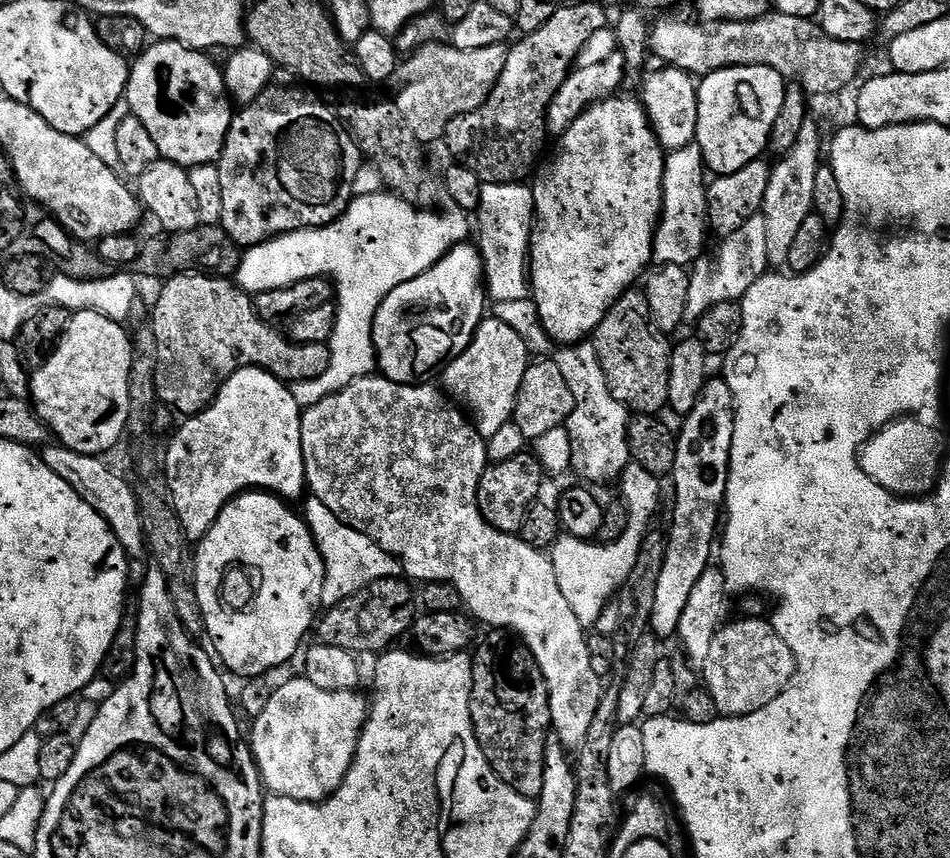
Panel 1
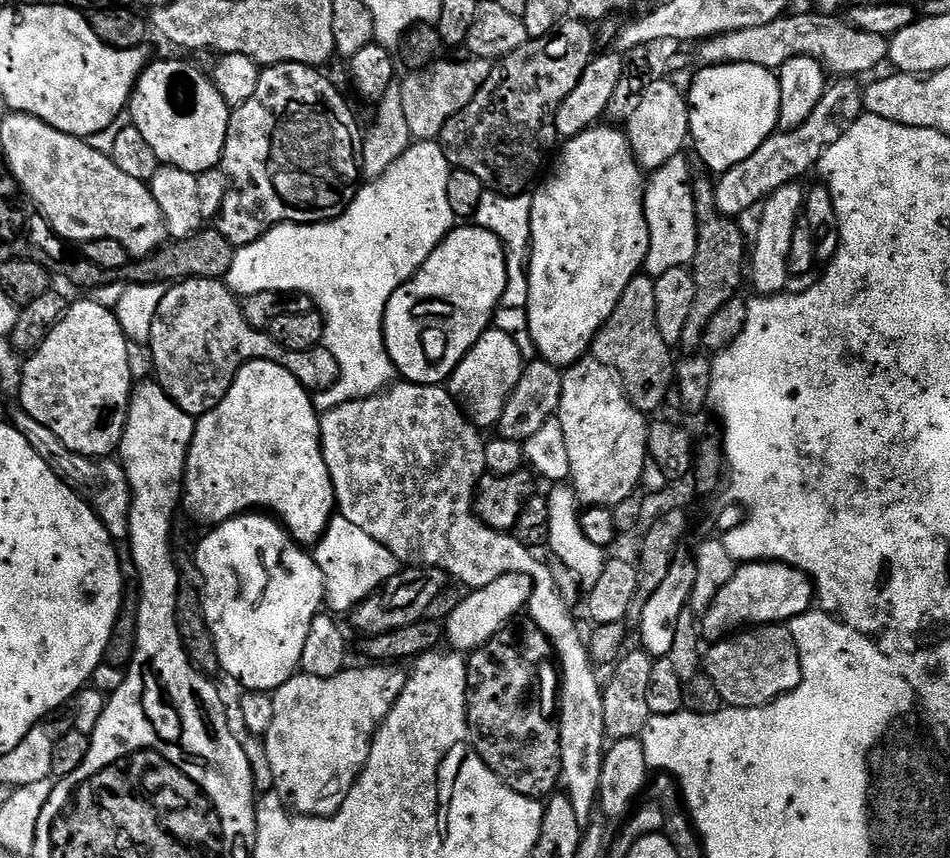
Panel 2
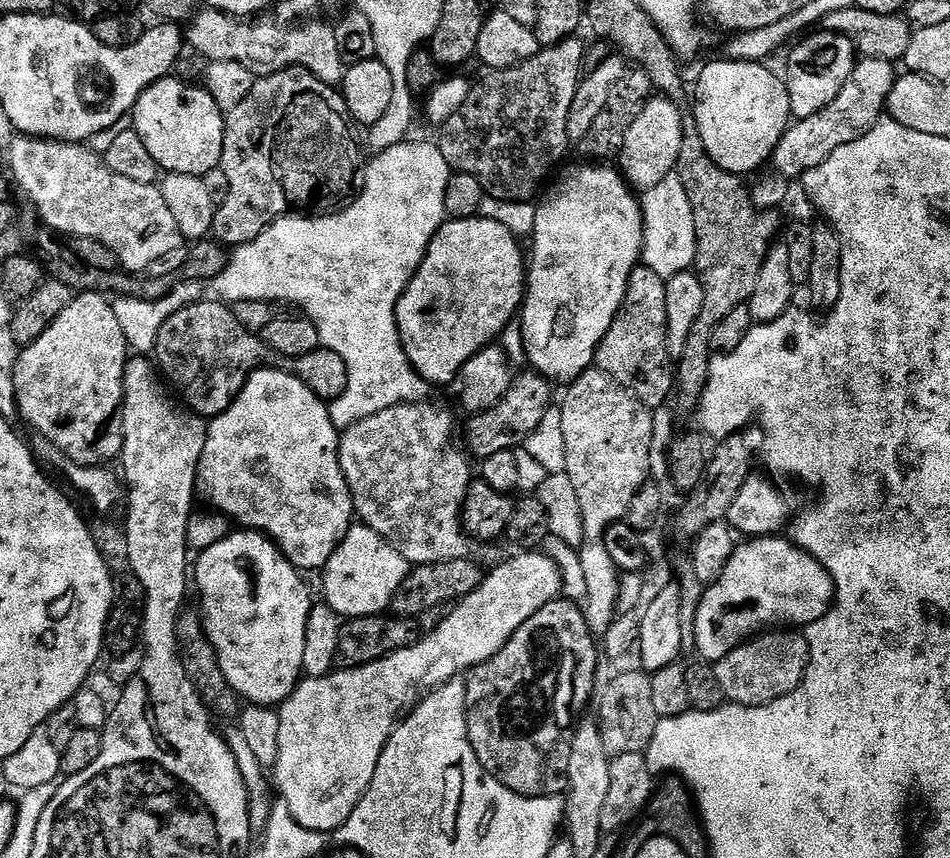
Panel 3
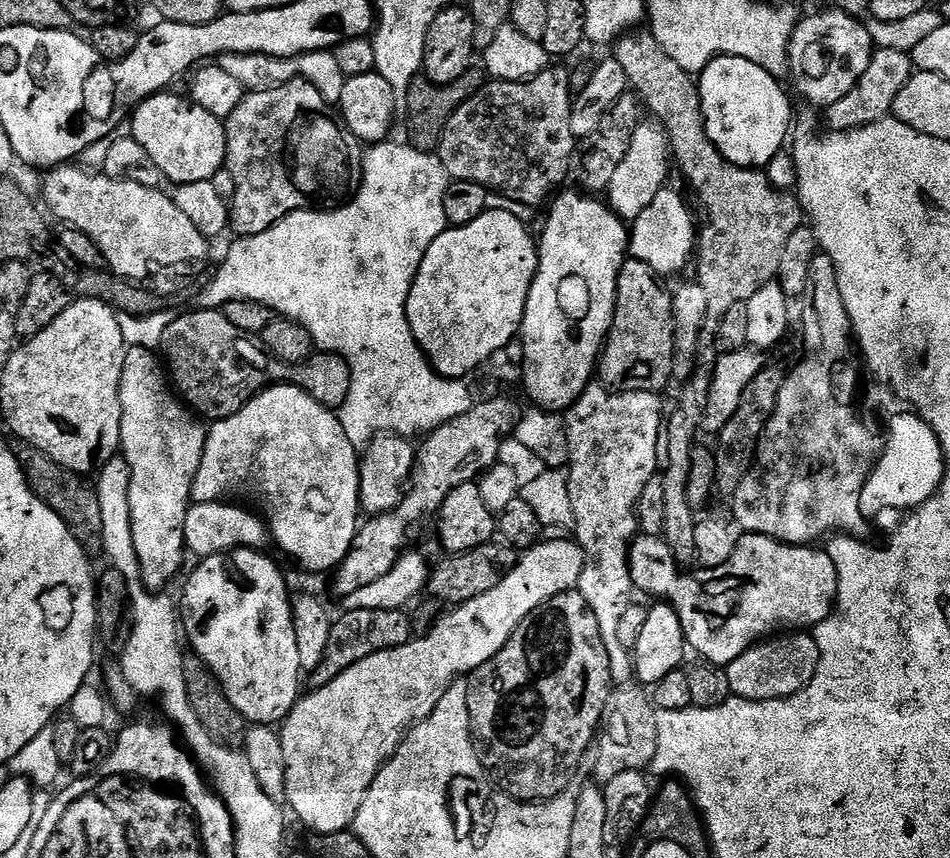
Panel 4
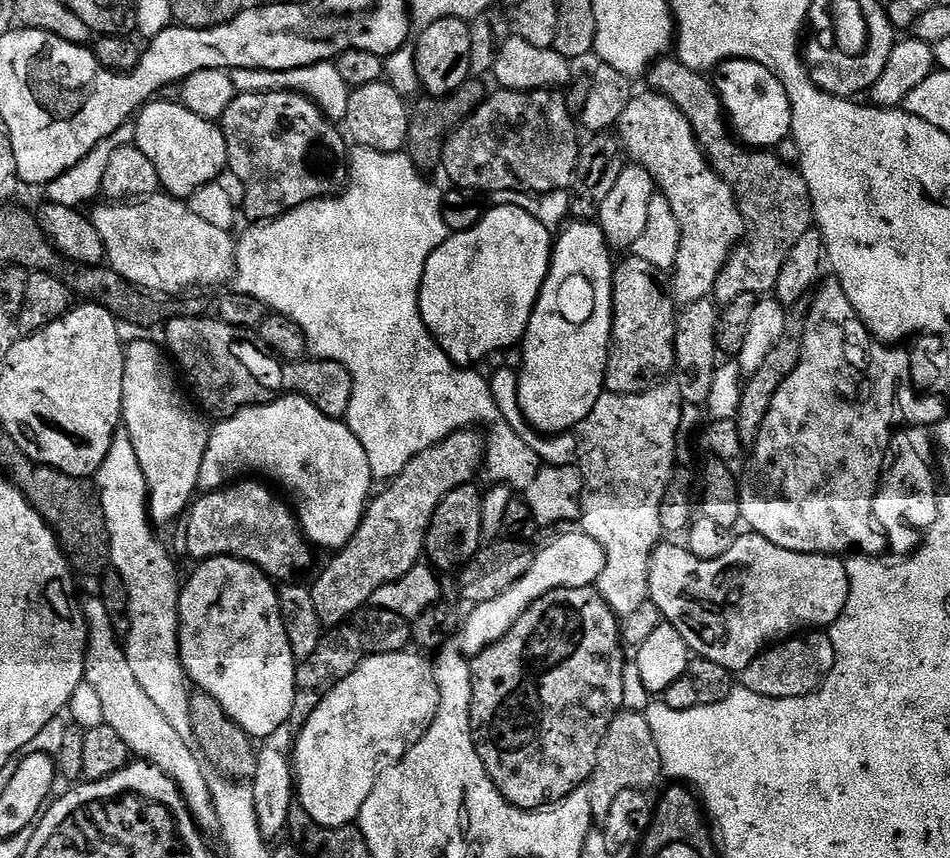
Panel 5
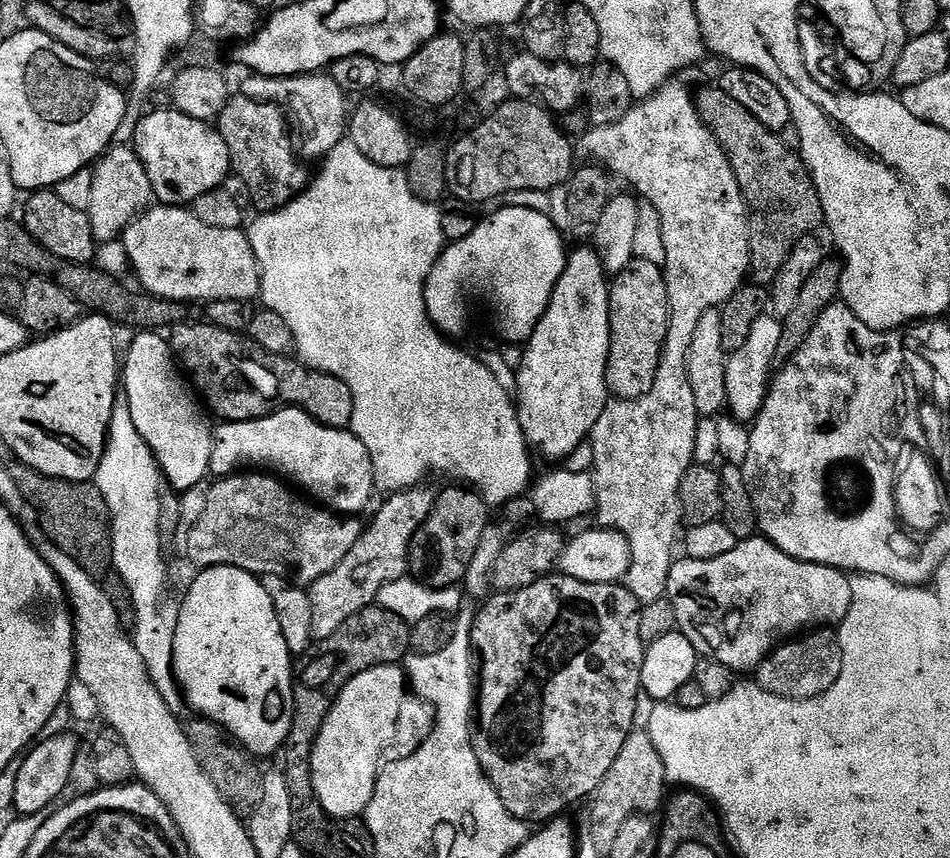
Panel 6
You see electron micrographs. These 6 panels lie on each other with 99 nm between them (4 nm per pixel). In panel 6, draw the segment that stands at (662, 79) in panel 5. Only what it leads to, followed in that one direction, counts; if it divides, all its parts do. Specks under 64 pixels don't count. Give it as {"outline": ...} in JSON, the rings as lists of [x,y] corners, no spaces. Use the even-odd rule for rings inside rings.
{"outline":[[[724,87],[704,88],[700,93],[698,91],[695,93],[694,99],[702,122],[706,122],[706,126],[722,146],[734,170],[734,178],[738,178],[738,186],[744,195],[744,202],[748,206],[748,229],[752,251],[751,279],[761,286],[771,285],[778,270],[782,270],[788,255],[796,249],[796,243],[803,236],[813,235],[817,231],[816,227],[821,227],[824,211],[822,202],[818,198],[818,190],[799,151],[795,147],[787,148],[782,142],[779,131],[767,128],[757,116],[746,110],[746,106],[742,106],[742,102],[726,94]]]}

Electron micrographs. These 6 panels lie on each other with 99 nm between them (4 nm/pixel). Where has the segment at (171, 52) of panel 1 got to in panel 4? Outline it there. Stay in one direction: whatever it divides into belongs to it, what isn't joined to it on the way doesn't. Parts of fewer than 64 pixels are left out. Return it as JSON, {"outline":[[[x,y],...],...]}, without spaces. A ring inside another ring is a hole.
{"outline":[[[165,90],[156,93],[155,96],[149,96],[147,100],[136,105],[130,116],[130,123],[132,139],[138,141],[146,149],[146,154],[154,158],[158,170],[162,170],[165,181],[173,185],[211,180],[214,174],[218,174],[225,167],[228,159],[225,121],[214,118],[214,114],[202,110],[202,106],[195,104],[187,95],[175,96],[172,90]]]}

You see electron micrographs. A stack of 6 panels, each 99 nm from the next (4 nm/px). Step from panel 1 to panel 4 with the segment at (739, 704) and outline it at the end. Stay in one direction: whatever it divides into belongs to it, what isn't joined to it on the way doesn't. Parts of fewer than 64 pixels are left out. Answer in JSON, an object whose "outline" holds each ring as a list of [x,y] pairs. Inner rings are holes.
{"outline":[[[804,630],[757,642],[726,665],[732,696],[741,700],[785,700],[798,694],[814,678],[820,662],[815,635]]]}

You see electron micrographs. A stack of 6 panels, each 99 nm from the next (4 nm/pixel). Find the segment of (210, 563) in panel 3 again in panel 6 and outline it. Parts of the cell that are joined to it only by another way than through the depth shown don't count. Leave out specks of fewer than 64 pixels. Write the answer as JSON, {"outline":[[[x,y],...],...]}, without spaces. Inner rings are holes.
{"outline":[[[214,566],[195,573],[196,581],[188,588],[184,601],[180,604],[180,612],[175,613],[176,637],[174,638],[174,674],[180,691],[186,701],[187,707],[193,708],[197,717],[205,720],[213,720],[220,728],[223,728],[241,748],[244,748],[253,757],[272,756],[283,749],[290,734],[292,725],[292,670],[294,657],[286,646],[286,638],[282,638],[282,626],[278,626],[278,614],[274,614],[274,602],[270,602],[270,594],[266,594],[266,586],[261,577],[255,576],[234,566]]]}

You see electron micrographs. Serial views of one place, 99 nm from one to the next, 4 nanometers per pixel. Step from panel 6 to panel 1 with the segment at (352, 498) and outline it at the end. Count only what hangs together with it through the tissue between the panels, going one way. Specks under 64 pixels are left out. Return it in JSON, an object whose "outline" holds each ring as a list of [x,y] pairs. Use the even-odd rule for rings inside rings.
{"outline":[[[243,368],[235,372],[222,386],[222,390],[216,396],[216,401],[210,407],[204,408],[197,416],[187,417],[183,421],[184,425],[172,436],[172,441],[168,444],[168,453],[162,456],[162,472],[166,477],[168,488],[172,492],[174,507],[178,518],[181,519],[181,529],[192,542],[203,540],[206,533],[214,526],[214,522],[222,514],[222,510],[236,497],[244,492],[253,490],[263,490],[273,493],[285,501],[293,502],[300,495],[303,497],[306,492],[308,479],[306,478],[306,466],[302,458],[302,404],[297,393],[285,381],[279,380],[274,374],[270,374],[265,368]]]}

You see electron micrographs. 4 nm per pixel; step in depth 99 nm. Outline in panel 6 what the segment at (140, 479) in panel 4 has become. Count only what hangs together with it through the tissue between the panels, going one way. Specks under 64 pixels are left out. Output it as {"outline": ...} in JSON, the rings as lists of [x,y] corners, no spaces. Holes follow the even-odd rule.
{"outline":[[[140,330],[133,335],[132,345],[122,356],[122,400],[130,410],[130,418],[134,418],[134,426],[138,426],[138,434],[142,434],[152,451],[163,479],[167,483],[169,480],[172,488],[183,494],[209,475],[214,428],[208,425],[205,409],[190,391],[178,361],[172,355],[171,343],[160,336],[163,335],[156,330]]]}

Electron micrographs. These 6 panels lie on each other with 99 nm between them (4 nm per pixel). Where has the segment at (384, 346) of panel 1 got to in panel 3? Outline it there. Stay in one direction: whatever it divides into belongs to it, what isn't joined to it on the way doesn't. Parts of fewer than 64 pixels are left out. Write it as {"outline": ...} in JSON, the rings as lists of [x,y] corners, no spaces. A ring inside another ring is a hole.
{"outline":[[[481,215],[471,216],[469,220],[448,220],[437,230],[436,236],[426,250],[424,260],[420,263],[419,270],[414,274],[414,278],[408,283],[402,298],[396,304],[396,325],[406,358],[414,366],[417,374],[427,380],[429,385],[455,385],[460,375],[460,367],[466,362],[470,362],[470,358],[474,358],[474,354],[478,354],[493,342],[499,341],[501,334],[506,330],[506,326],[517,319],[526,295],[526,256],[525,253],[524,256],[520,253],[520,244],[521,241],[513,232],[506,230],[506,226],[502,226],[502,222],[486,220]]]}

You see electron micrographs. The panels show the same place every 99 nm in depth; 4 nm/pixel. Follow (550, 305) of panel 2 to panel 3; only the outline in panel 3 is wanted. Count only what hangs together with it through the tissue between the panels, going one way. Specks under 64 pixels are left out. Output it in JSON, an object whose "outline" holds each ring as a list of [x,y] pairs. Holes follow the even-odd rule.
{"outline":[[[584,162],[581,168],[568,172],[548,193],[543,193],[544,201],[536,204],[536,217],[534,218],[534,230],[530,237],[532,243],[532,256],[530,252],[530,267],[526,272],[526,295],[522,305],[522,311],[518,316],[518,323],[522,330],[522,338],[526,342],[526,354],[528,364],[540,375],[546,377],[553,385],[567,386],[578,379],[586,369],[593,367],[596,363],[596,351],[606,338],[606,330],[614,322],[618,310],[624,301],[628,275],[641,263],[644,250],[644,211],[640,208],[640,200],[637,193],[633,191],[627,180],[624,179],[619,167],[609,166],[604,162]]]}

